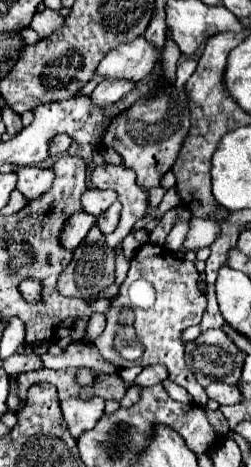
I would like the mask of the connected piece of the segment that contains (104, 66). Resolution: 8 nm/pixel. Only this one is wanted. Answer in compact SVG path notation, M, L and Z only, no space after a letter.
M144 36L136 38L130 44L122 44L114 48L106 58L98 64L96 74L104 80L144 80L154 64L158 62L158 50L146 42Z

